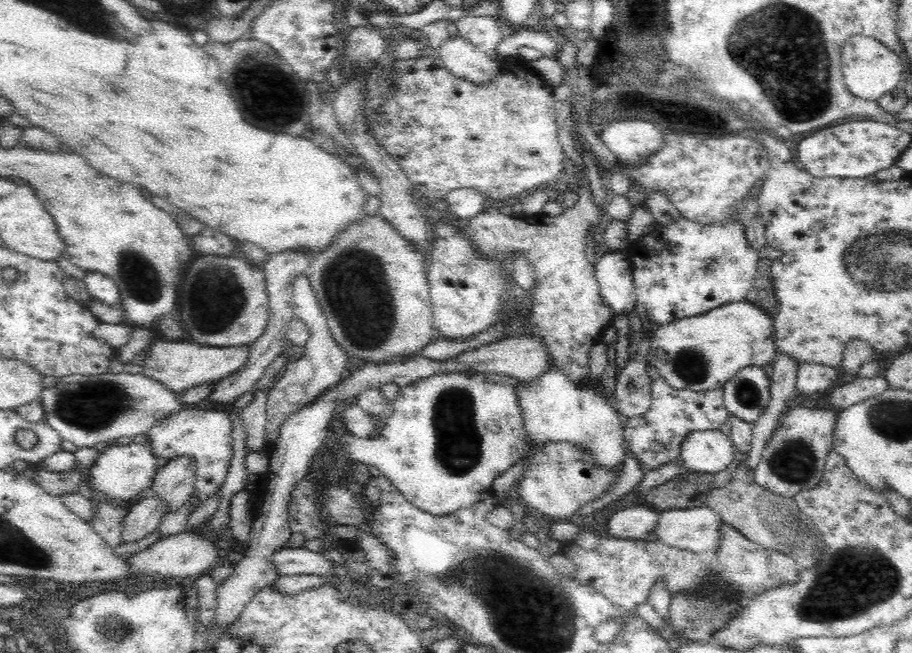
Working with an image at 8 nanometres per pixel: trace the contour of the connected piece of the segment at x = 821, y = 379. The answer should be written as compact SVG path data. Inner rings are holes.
M802 363L797 370L796 389L807 394L825 392L841 378L839 376L841 376L841 369L837 367Z

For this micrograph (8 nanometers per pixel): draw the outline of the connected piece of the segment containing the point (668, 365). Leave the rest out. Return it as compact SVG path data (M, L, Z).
M744 299L730 302L699 316L660 325L650 334L650 359L672 388L696 392L723 389L742 368L769 368L777 358L774 322L763 308Z

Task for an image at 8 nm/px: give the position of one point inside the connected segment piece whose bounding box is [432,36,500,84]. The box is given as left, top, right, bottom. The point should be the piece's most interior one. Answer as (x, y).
(464, 60)

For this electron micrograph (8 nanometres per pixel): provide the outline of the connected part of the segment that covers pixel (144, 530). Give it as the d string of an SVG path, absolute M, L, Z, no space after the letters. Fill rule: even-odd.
M151 493L150 496L132 504L127 515L123 518L122 542L131 543L146 538L148 534L159 527L167 514L166 500Z

